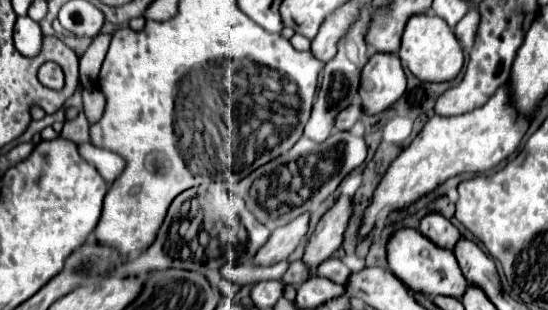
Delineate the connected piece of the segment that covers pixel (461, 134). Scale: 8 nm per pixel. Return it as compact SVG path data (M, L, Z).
M502 85L494 97L488 99L484 107L478 111L442 119L434 115L424 129L416 135L416 139L392 161L382 181L378 183L372 203L366 207L362 215L362 225L358 229L358 239L366 239L378 221L378 215L384 207L392 211L408 209L422 197L436 191L446 179L462 173L484 173L496 167L502 159L506 159L518 147L522 135L528 129L528 121L518 117L518 113L510 105L508 85Z

